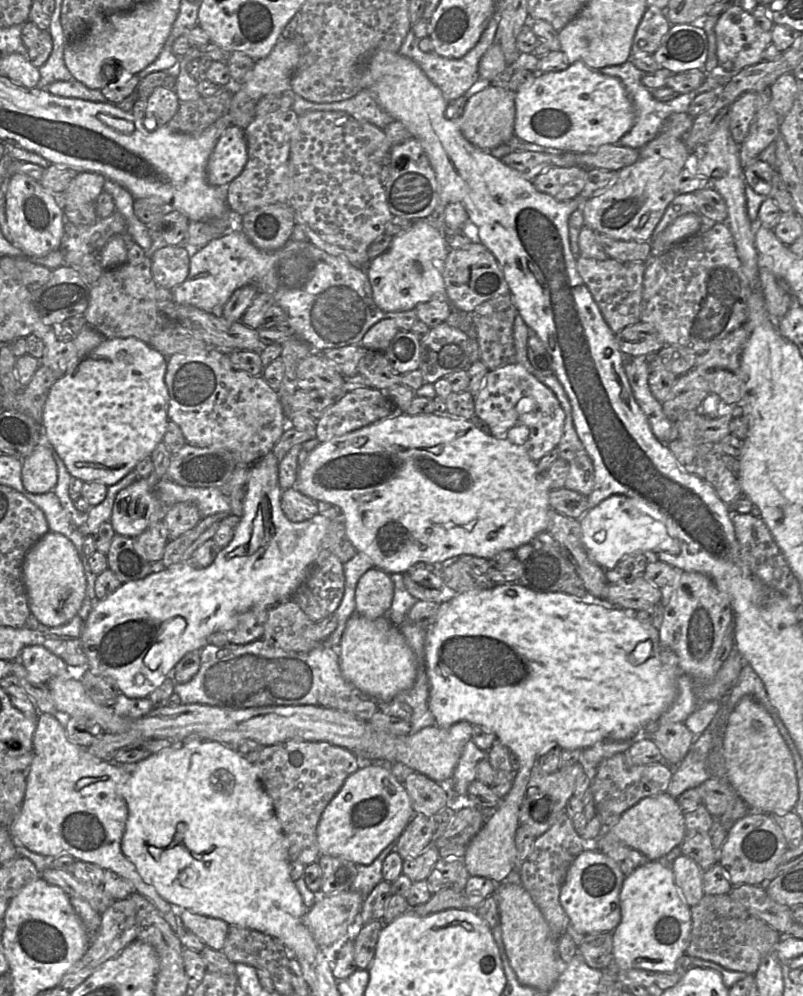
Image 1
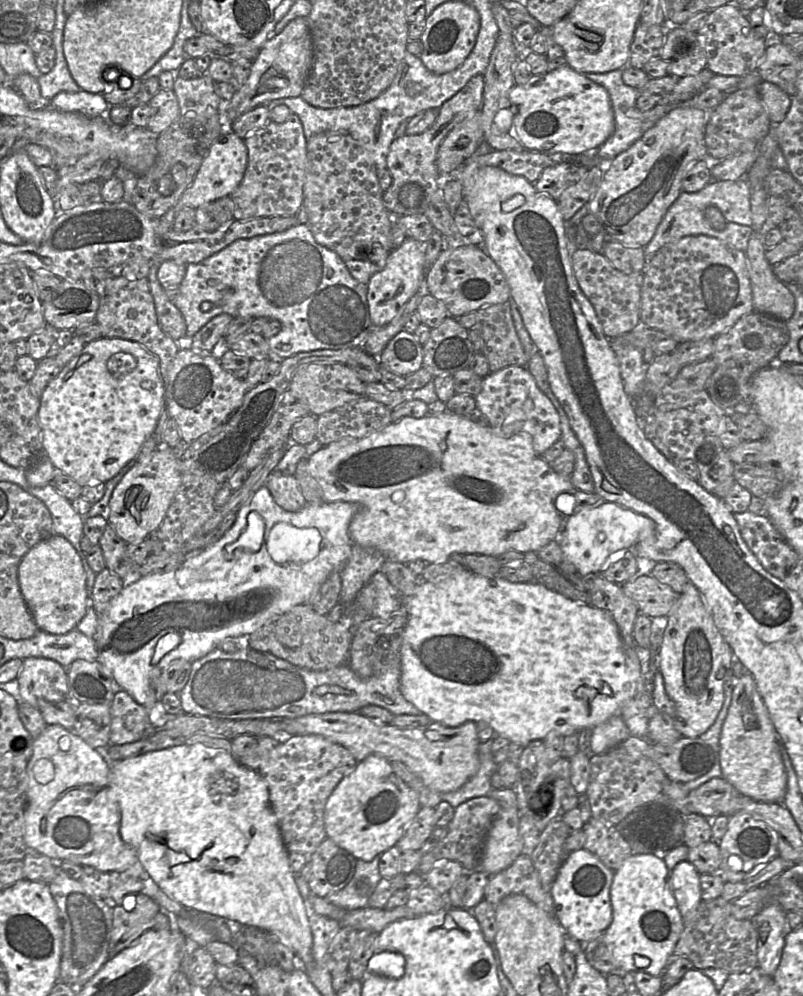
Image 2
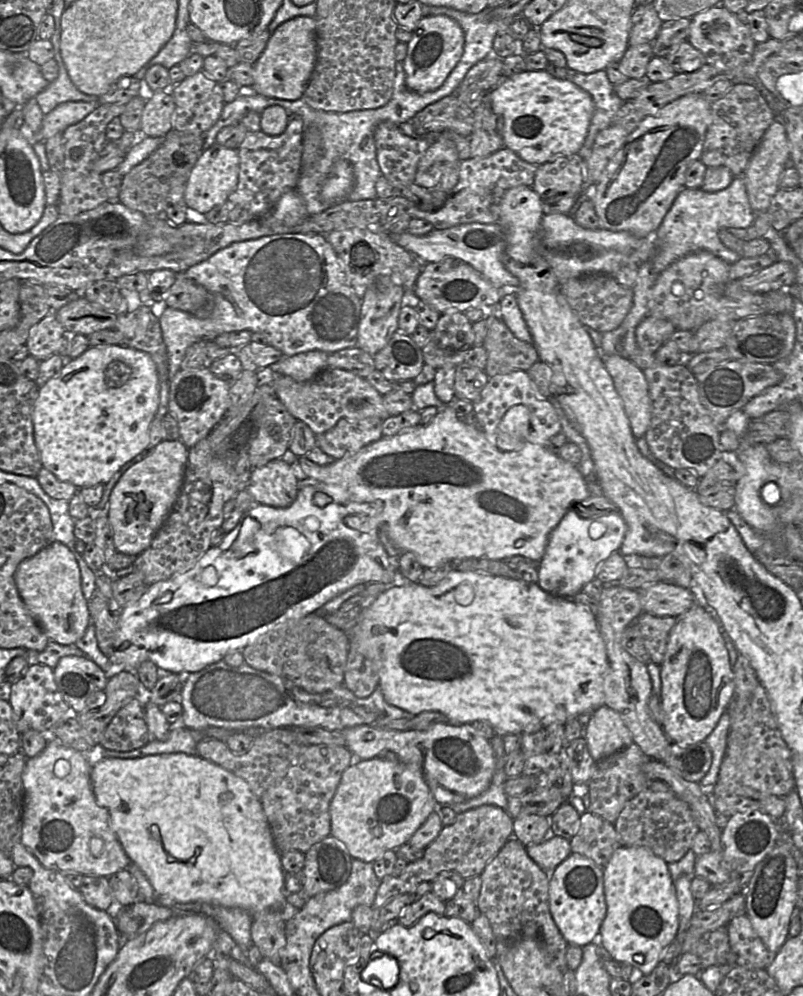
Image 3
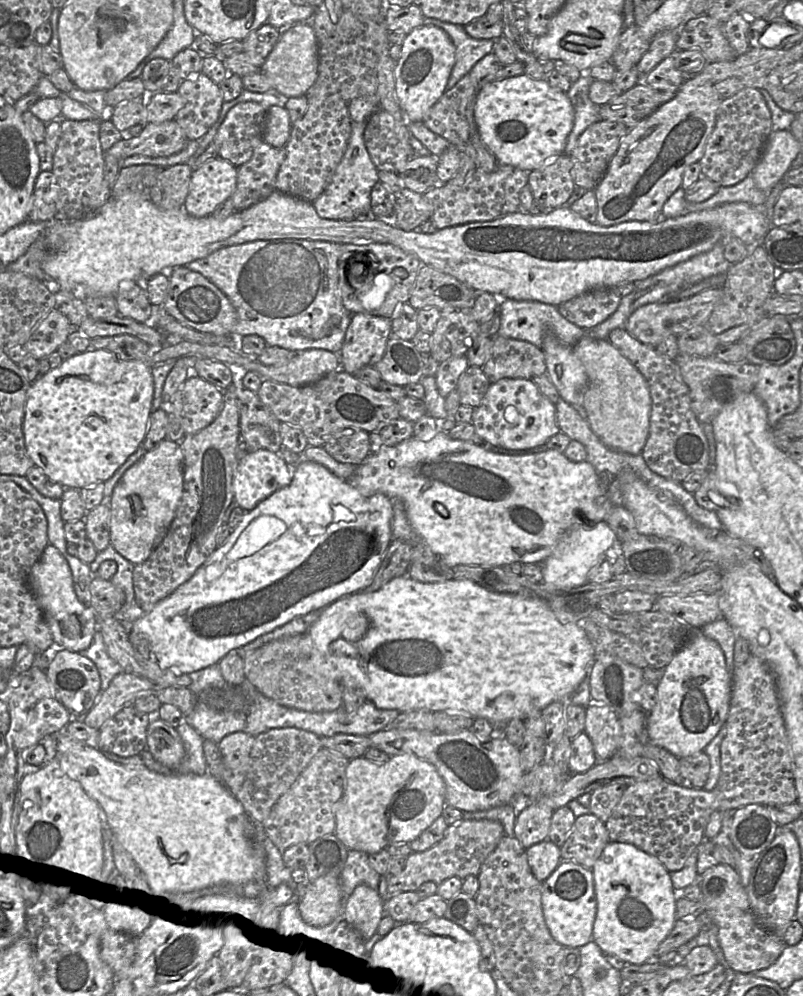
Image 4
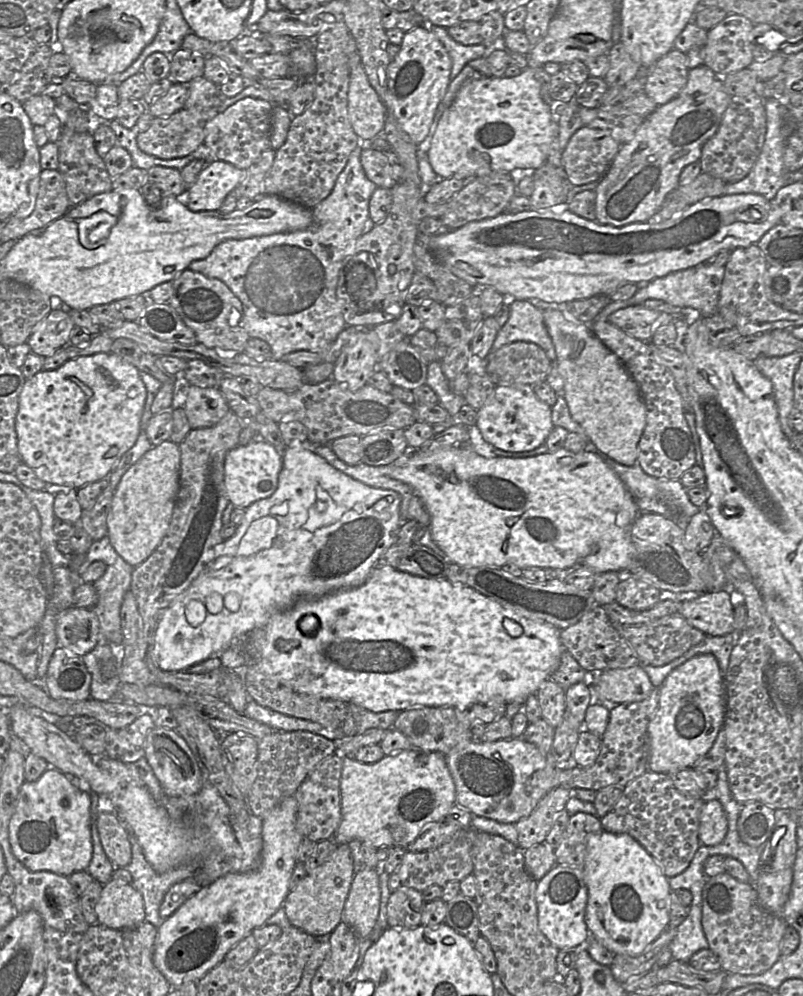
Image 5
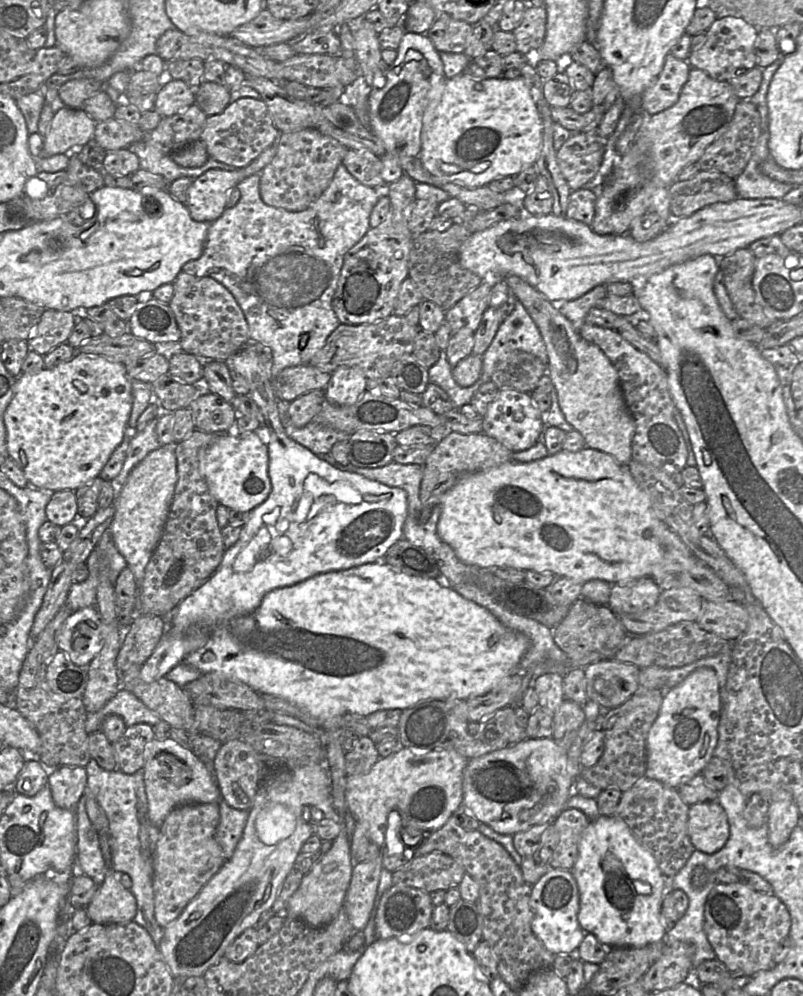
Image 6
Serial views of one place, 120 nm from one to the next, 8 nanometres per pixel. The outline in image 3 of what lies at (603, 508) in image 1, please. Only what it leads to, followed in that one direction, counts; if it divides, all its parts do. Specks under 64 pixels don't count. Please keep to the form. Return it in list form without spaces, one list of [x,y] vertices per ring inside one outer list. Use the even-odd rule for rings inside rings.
[[[573,506],[551,532],[544,555],[538,562],[537,584],[547,593],[572,599],[596,577],[599,566],[619,551],[627,530],[623,517],[618,511],[586,516],[593,510],[576,510]]]

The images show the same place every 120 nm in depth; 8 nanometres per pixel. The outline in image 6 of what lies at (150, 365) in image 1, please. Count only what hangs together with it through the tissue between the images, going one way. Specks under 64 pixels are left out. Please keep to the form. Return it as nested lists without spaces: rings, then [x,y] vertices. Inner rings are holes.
[[[75,354],[70,360],[35,373],[22,373],[4,413],[9,457],[36,489],[72,490],[99,476],[124,437],[132,408],[132,383],[126,367],[98,355]]]

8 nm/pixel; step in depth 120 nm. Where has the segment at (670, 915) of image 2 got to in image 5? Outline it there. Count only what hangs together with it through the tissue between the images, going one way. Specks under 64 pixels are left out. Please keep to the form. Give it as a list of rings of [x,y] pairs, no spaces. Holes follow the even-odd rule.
[[[601,830],[590,836],[582,872],[588,892],[585,923],[591,936],[614,955],[638,956],[668,928],[672,892],[669,878],[629,834]]]

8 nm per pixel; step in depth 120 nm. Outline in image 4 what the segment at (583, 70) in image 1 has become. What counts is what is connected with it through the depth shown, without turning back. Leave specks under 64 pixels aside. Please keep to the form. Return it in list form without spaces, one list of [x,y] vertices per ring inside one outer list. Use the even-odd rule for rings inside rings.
[[[522,74],[485,84],[476,95],[474,118],[481,141],[495,156],[498,164],[533,171],[564,153],[573,127],[574,110],[567,92],[552,87],[546,79],[536,80]]]

